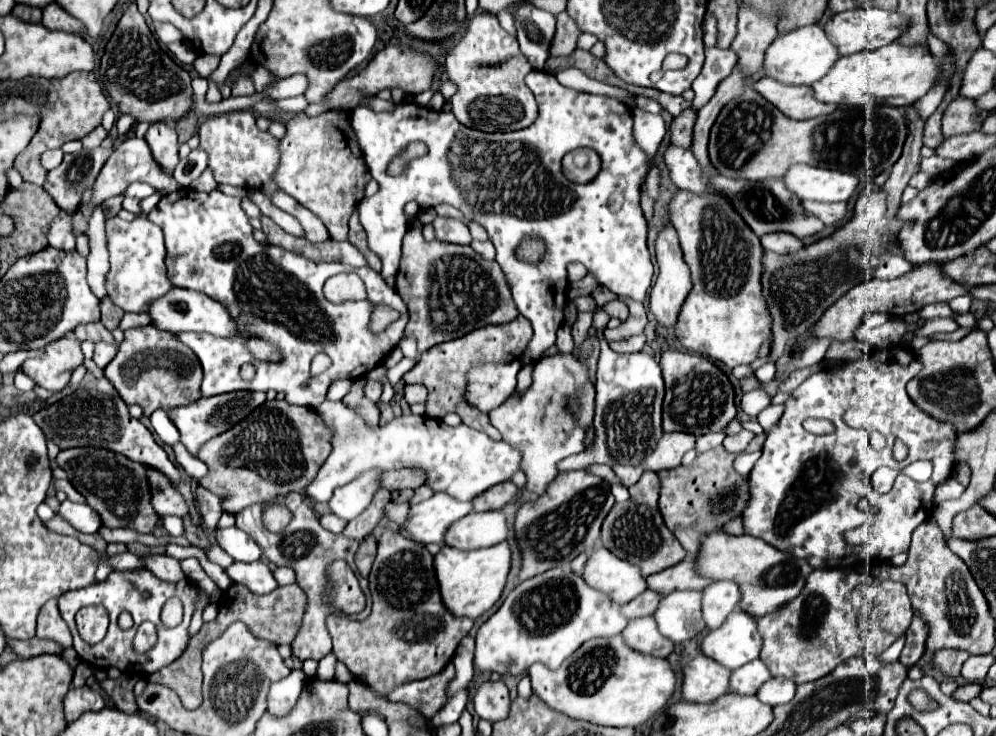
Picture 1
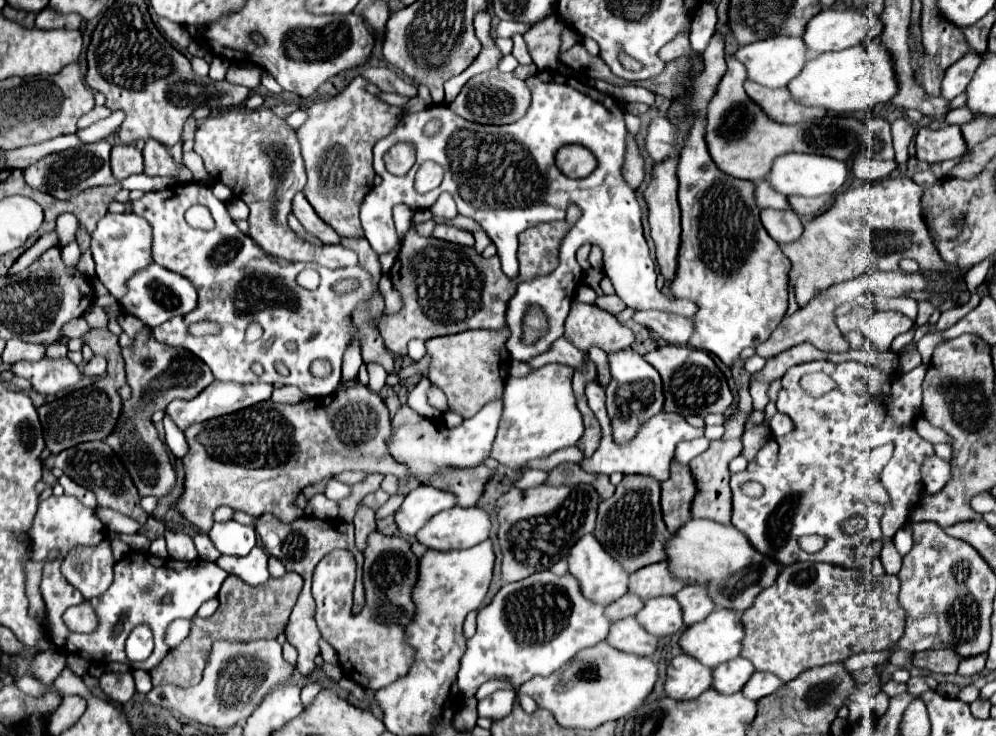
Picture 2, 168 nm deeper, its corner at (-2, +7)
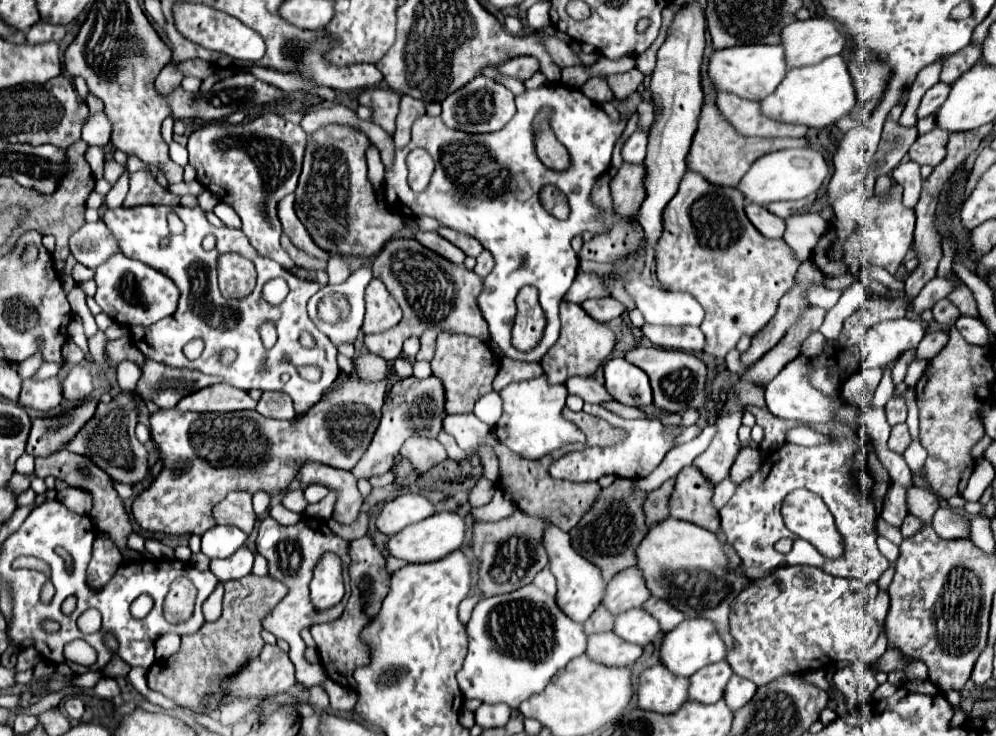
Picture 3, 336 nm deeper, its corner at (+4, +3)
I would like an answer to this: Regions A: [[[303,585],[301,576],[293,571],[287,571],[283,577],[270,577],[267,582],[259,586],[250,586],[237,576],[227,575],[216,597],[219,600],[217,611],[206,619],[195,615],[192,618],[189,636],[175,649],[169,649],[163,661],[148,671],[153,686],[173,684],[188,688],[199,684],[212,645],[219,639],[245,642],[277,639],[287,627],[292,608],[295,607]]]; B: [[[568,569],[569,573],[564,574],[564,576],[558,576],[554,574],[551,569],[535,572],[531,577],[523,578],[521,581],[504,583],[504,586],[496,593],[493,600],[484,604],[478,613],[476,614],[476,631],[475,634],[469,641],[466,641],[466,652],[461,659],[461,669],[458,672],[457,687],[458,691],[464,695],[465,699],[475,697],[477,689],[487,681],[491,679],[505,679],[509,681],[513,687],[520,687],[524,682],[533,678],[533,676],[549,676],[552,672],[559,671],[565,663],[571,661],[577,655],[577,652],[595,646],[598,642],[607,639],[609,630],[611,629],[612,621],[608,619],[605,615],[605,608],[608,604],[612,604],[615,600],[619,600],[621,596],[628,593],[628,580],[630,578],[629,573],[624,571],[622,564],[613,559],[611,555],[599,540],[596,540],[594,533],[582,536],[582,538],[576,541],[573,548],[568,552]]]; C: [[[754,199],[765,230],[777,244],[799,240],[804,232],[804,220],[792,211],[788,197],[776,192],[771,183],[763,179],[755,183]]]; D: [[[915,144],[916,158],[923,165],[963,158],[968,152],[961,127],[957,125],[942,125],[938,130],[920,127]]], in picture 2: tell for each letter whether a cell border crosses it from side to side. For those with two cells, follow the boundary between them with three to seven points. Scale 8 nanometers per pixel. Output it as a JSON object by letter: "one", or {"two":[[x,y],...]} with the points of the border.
{"A":"one","B":{"two":[[569,573],[578,582],[581,592],[586,597],[605,606]]},"C":{"two":[[760,211],[766,208],[791,211]]},"D":"one"}

